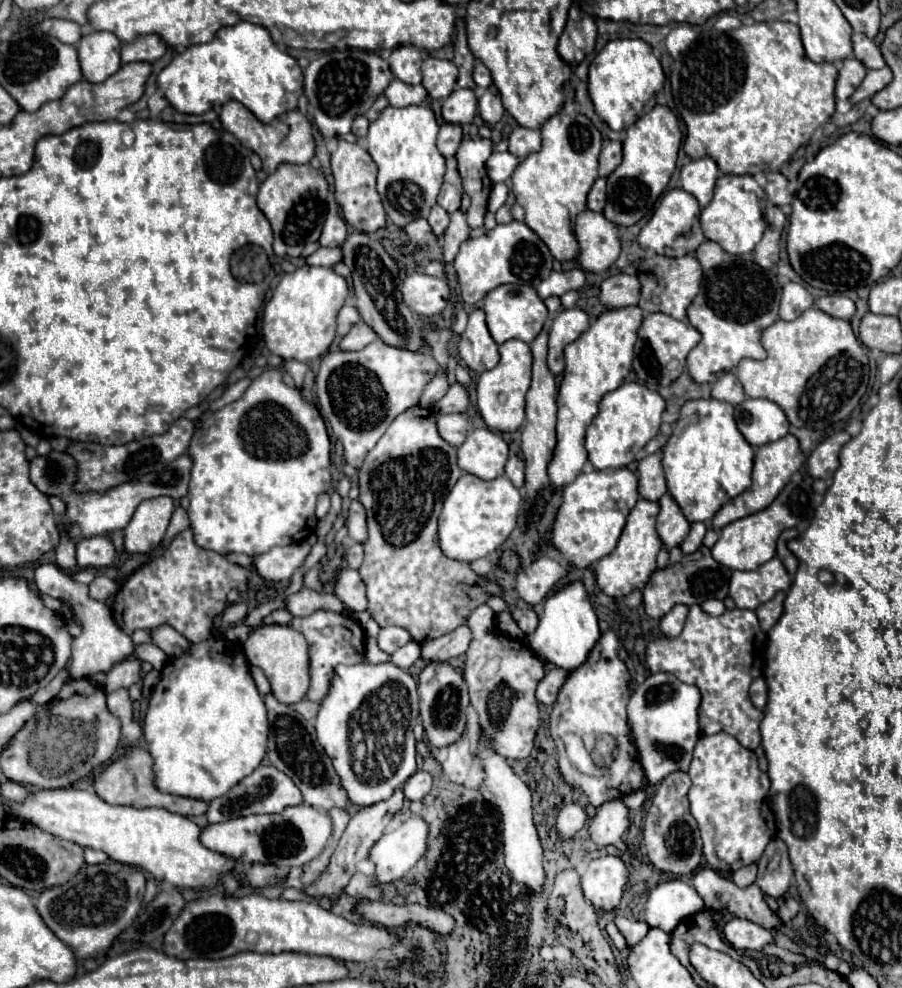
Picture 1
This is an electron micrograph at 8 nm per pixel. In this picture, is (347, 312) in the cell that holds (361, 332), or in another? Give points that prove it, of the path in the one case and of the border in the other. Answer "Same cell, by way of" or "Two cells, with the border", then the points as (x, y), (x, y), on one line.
Two cells, with the border (340, 338), (346, 336), (350, 332), (350, 329), (356, 323), (358, 323), (358, 321), (361, 320)

